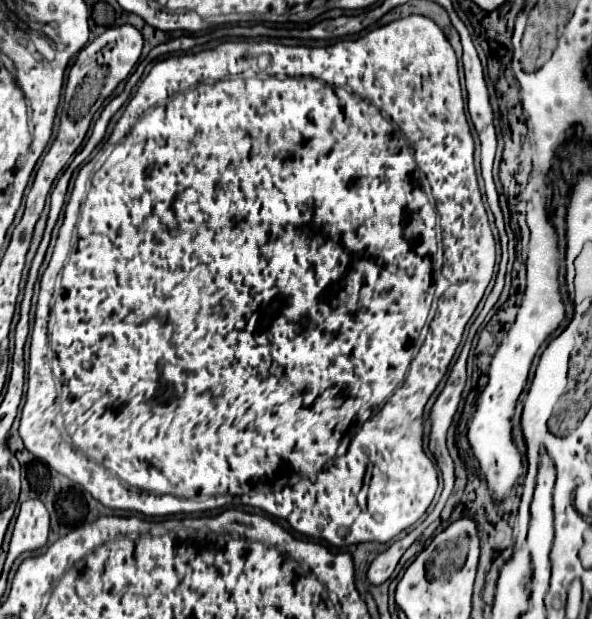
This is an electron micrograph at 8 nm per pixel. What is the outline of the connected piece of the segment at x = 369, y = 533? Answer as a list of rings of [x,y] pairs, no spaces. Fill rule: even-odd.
[[[405,16],[367,32],[359,40],[341,40],[329,46],[283,46],[267,40],[255,42],[251,38],[223,42],[213,50],[197,54],[159,60],[141,80],[137,94],[105,140],[97,160],[79,168],[70,200],[64,207],[64,220],[54,249],[39,280],[36,318],[30,336],[28,388],[19,424],[19,436],[31,454],[37,450],[37,454],[33,454],[36,459],[83,486],[95,500],[111,510],[129,510],[143,516],[171,516],[241,504],[259,508],[273,518],[283,518],[295,532],[325,540],[335,548],[361,542],[391,542],[425,514],[437,490],[437,470],[421,448],[423,408],[447,372],[465,324],[481,302],[495,266],[495,240],[477,186],[473,138],[463,112],[457,58],[433,20],[425,16]],[[247,70],[253,70],[253,74],[261,70],[271,76],[283,74],[285,78],[247,78],[243,76]],[[437,222],[443,222],[445,264],[442,276],[449,280],[449,288],[438,300],[435,318],[419,350],[417,340],[435,294],[411,294],[411,250],[413,258],[429,262],[429,270],[433,270],[431,256],[437,252],[438,245],[442,245],[442,231]],[[60,273],[63,292],[59,298],[54,298],[56,277]],[[353,426],[361,428],[351,438],[346,454],[325,468],[327,462],[335,458],[341,438]],[[369,464],[373,466],[373,476],[367,508],[361,510],[356,497]],[[309,476],[317,476],[317,480],[313,483]],[[297,478],[301,479],[291,486],[289,482]],[[261,484],[285,486],[277,486],[283,489],[273,491],[277,488],[265,488]]]

